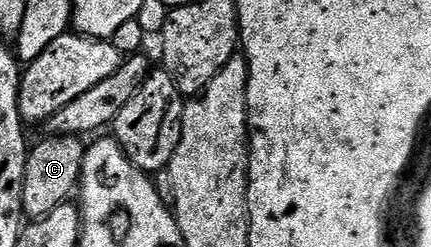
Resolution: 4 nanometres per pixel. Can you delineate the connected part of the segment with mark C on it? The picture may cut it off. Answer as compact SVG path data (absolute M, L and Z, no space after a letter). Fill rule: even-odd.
M51 135L32 146L27 153L25 181L21 189L23 214L28 220L44 219L57 205L68 202L76 194L83 172L85 143L73 135Z

